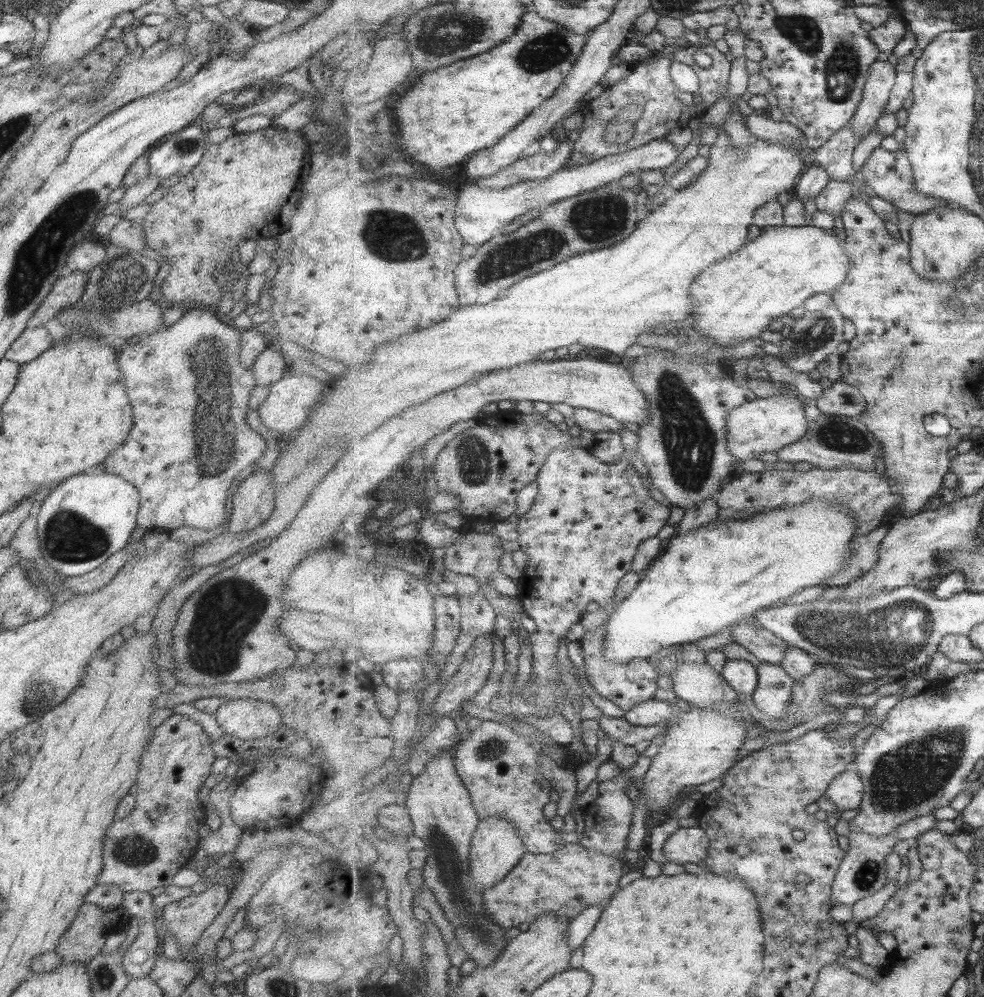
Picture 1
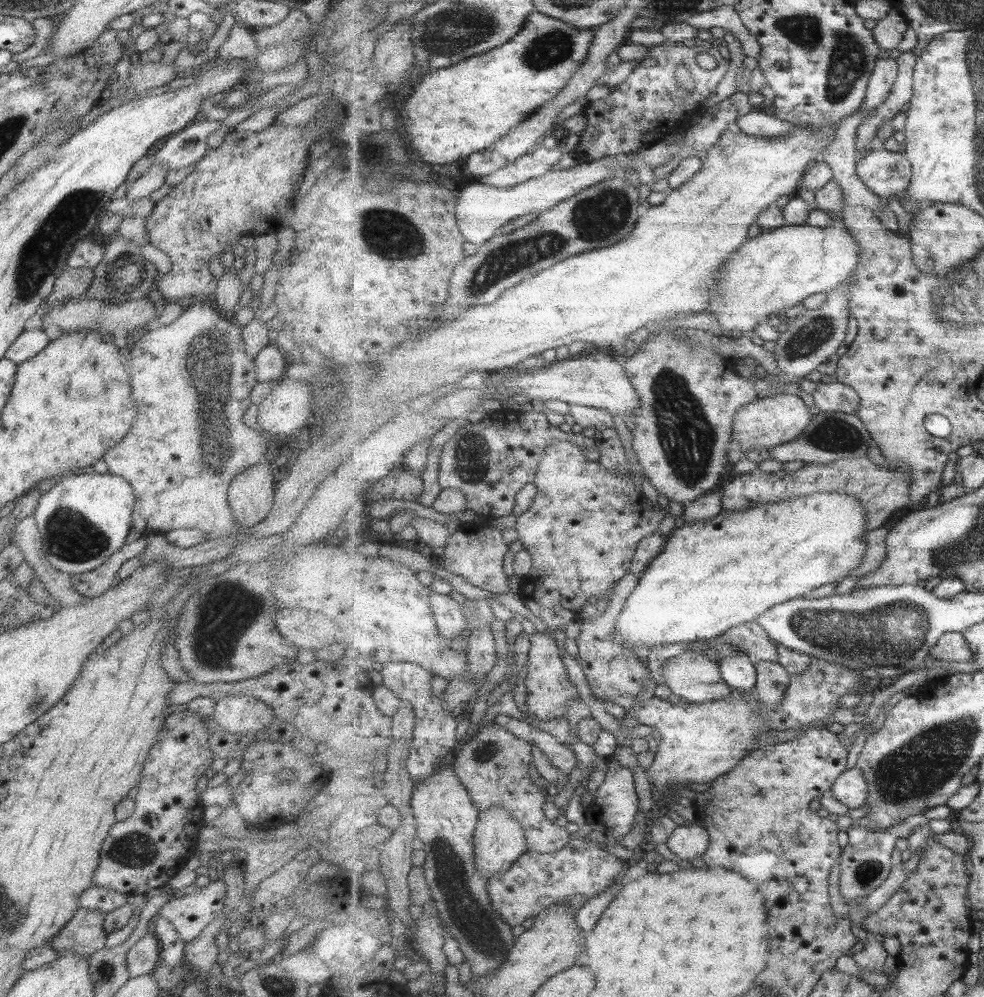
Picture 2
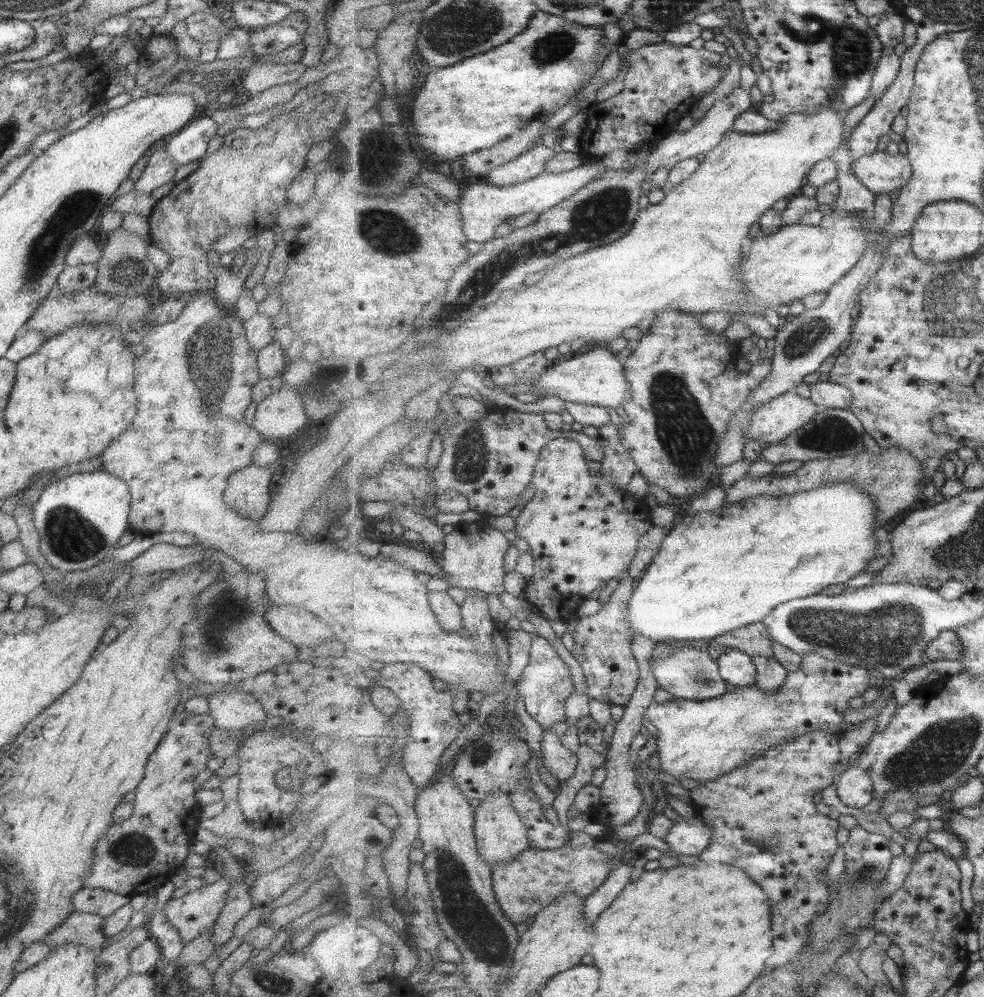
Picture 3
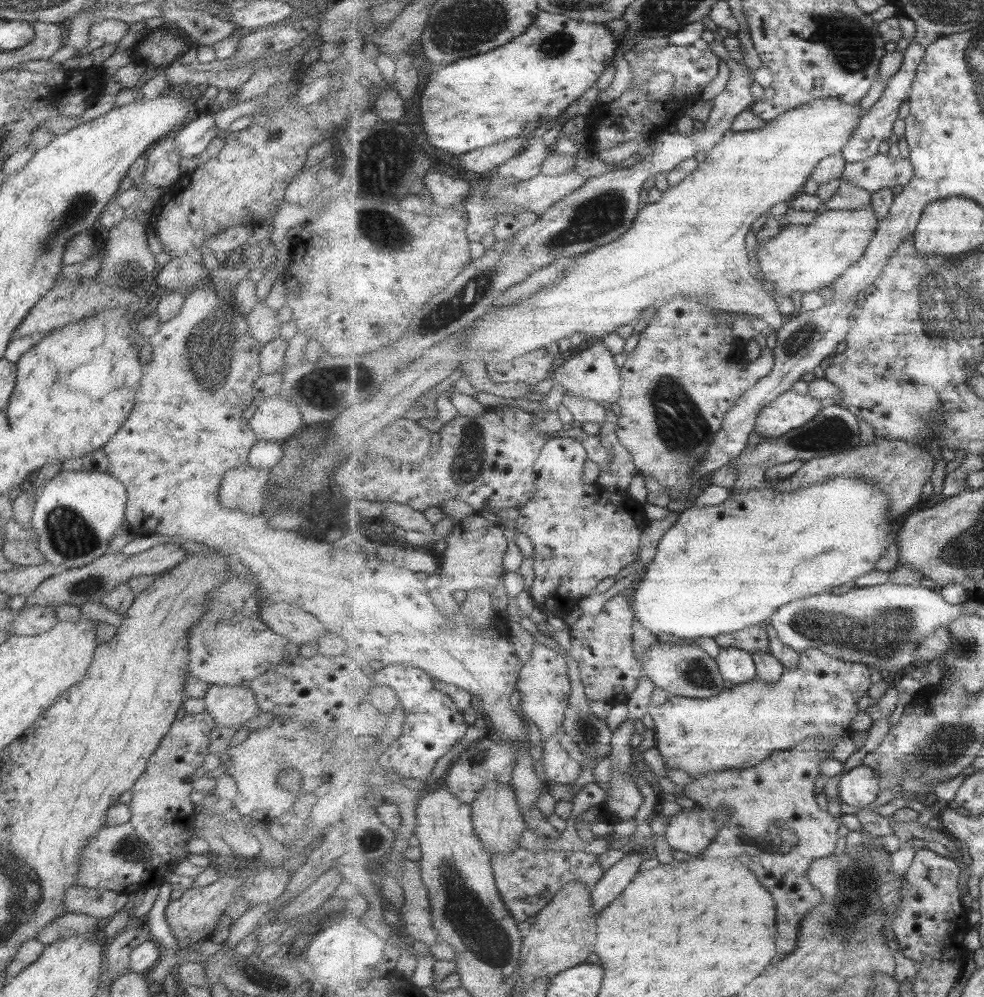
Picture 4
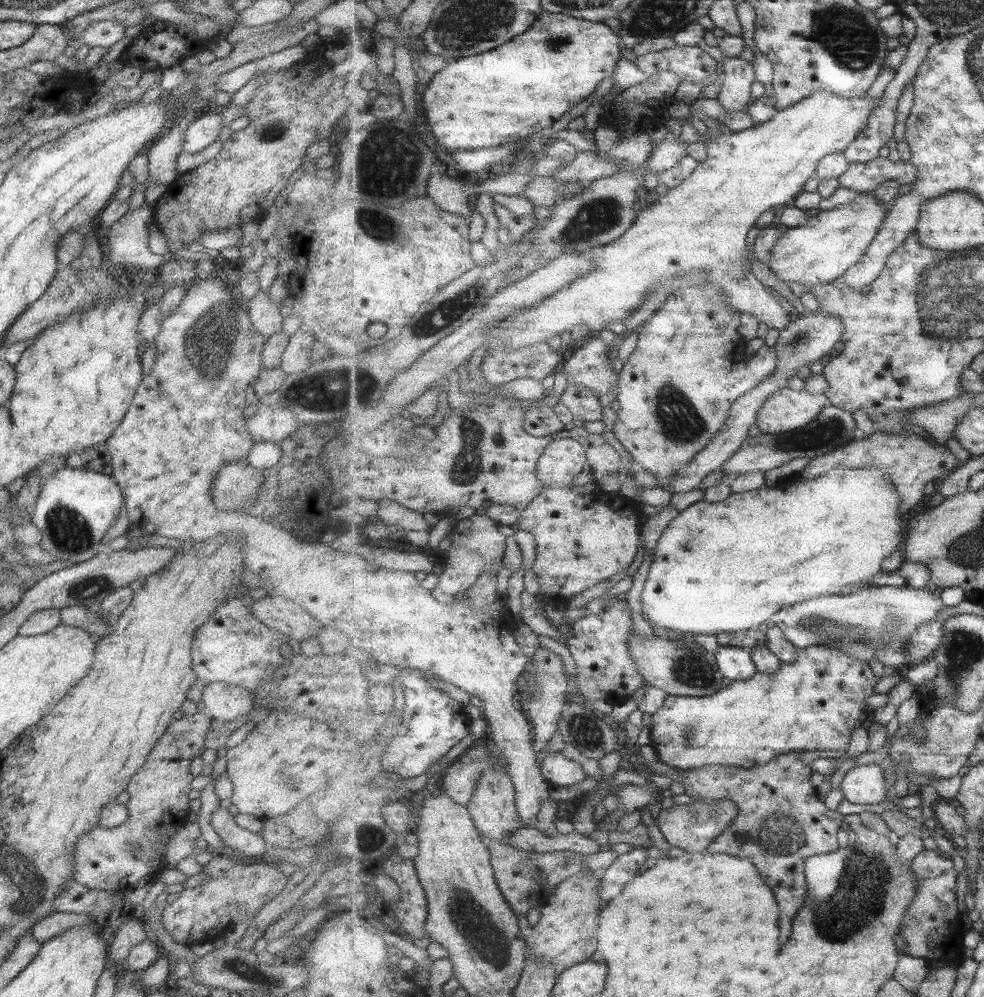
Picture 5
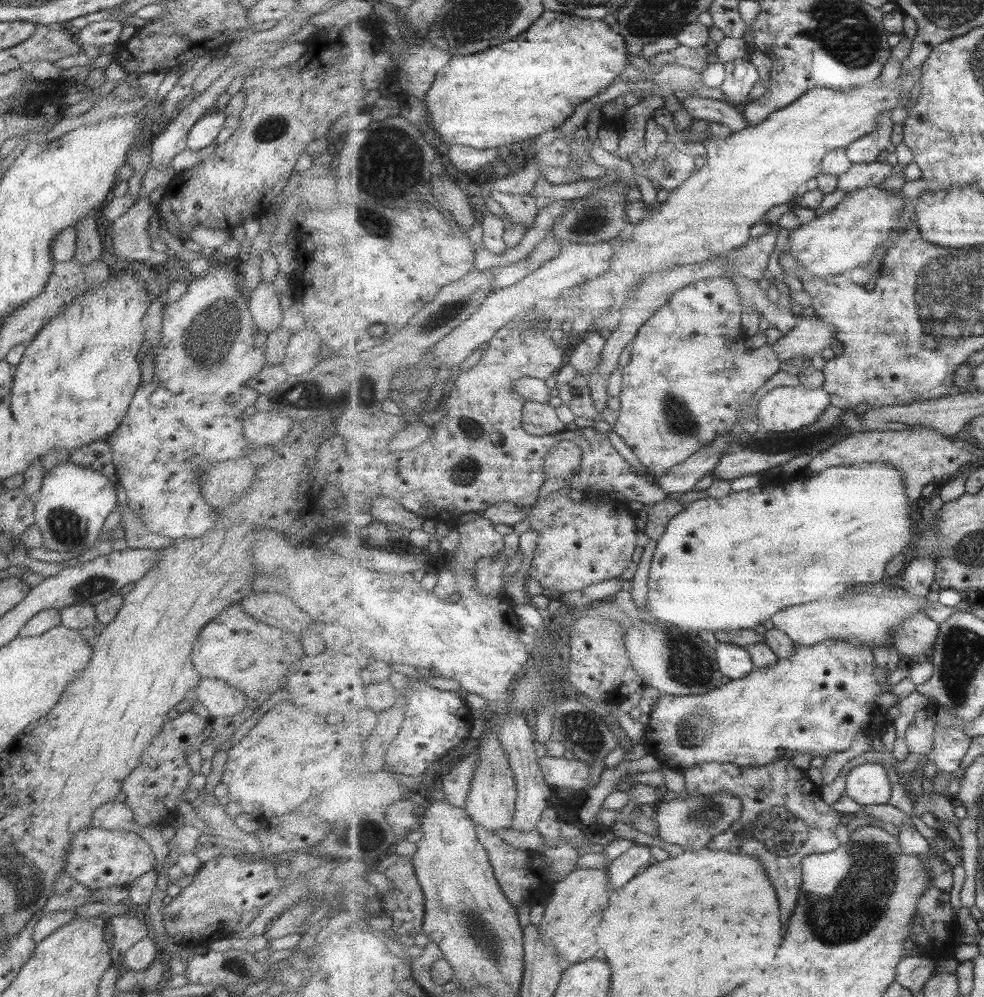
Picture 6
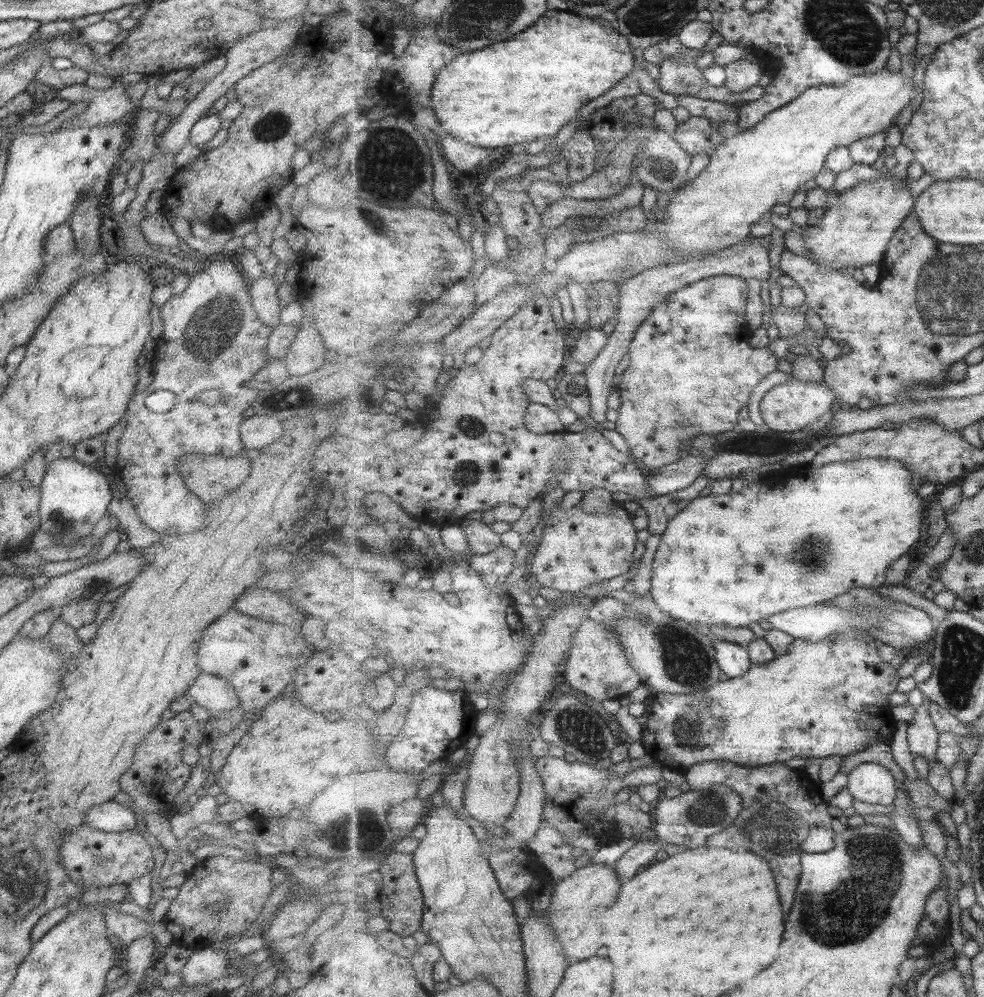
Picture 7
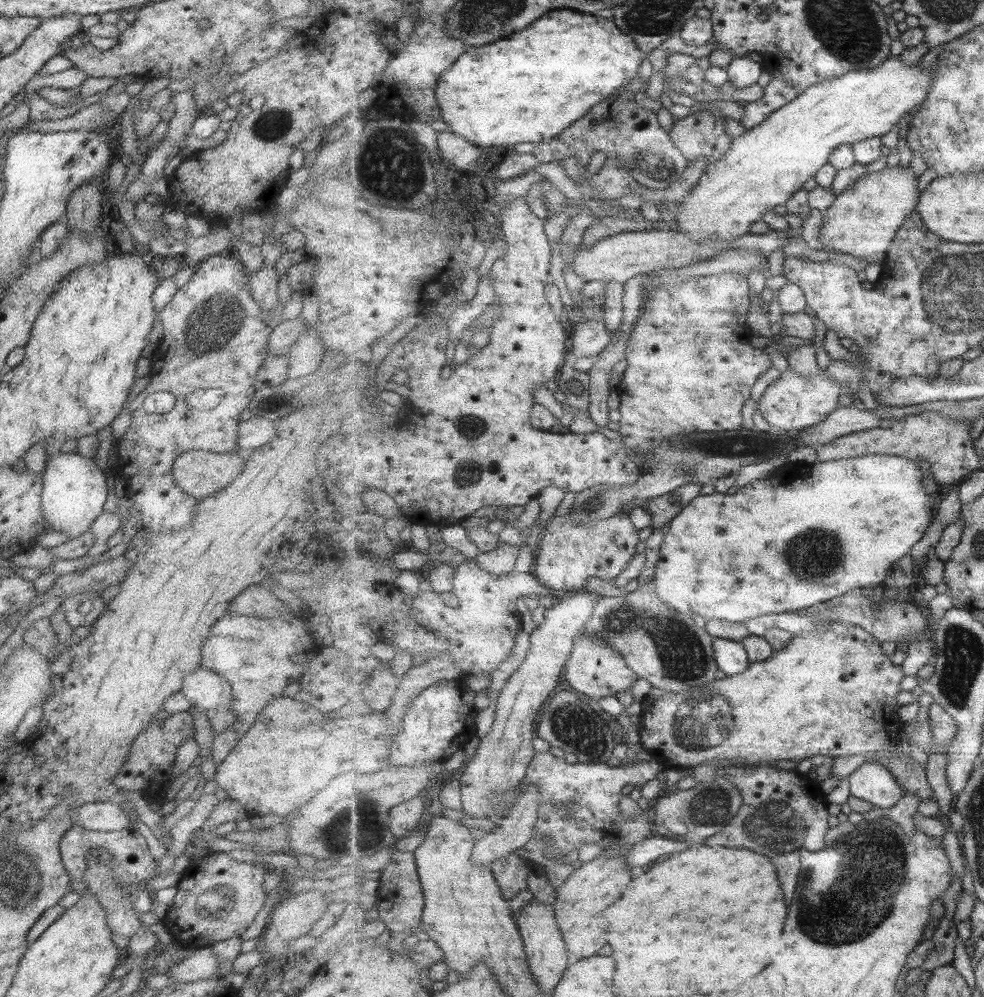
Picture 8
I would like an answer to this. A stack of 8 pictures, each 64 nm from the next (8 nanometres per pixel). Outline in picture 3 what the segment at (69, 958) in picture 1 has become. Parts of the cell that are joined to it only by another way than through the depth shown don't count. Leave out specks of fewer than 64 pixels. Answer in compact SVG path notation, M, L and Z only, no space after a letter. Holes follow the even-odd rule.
M72 911L58 926L41 940L51 947L78 943L92 949L97 955L108 945L103 931L104 918L97 914Z

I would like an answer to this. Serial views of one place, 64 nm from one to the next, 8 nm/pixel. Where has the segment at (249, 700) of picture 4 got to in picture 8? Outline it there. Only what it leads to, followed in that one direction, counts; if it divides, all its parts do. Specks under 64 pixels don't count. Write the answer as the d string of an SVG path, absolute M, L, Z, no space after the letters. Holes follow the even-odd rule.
M200 666L182 679L181 694L202 711L227 707L235 701L230 683L221 674Z

